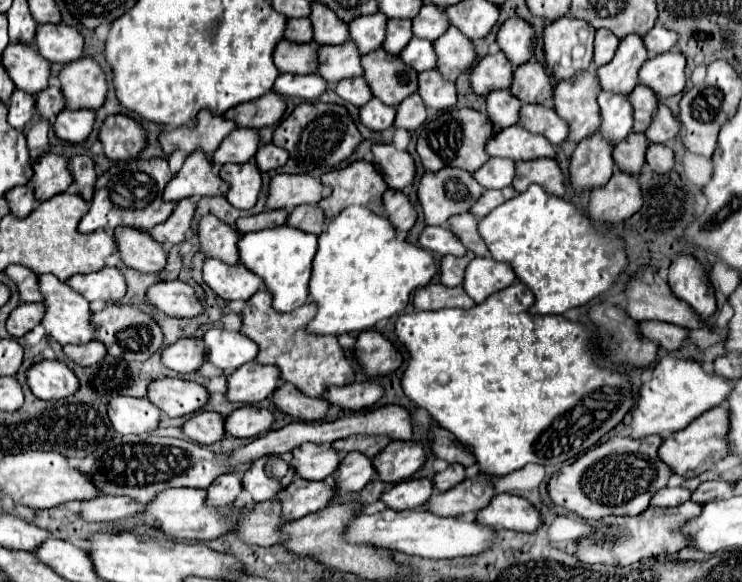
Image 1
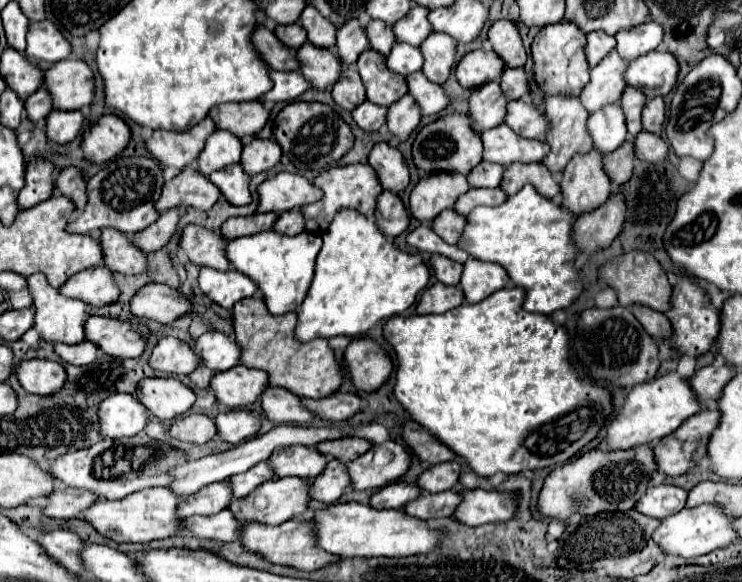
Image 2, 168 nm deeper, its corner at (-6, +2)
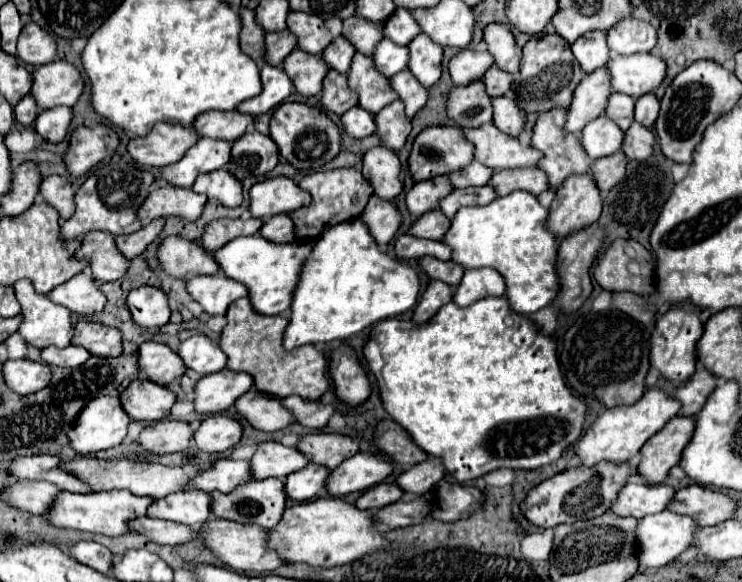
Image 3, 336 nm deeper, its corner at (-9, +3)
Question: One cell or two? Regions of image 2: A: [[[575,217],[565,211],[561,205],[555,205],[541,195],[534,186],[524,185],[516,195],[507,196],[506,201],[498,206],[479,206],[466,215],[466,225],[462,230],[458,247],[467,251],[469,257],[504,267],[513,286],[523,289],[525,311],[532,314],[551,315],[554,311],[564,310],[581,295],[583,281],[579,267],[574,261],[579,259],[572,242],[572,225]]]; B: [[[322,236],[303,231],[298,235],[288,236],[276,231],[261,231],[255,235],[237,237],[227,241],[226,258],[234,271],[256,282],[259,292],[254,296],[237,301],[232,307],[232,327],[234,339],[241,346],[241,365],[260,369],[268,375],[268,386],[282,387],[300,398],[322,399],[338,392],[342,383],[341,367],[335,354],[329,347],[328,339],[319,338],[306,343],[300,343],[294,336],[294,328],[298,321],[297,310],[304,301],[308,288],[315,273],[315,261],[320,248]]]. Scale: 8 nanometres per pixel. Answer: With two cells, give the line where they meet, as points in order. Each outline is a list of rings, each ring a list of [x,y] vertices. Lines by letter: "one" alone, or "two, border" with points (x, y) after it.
A: one
B: two, border (260, 291), (265, 307), (272, 314), (283, 314), (289, 311), (296, 312)

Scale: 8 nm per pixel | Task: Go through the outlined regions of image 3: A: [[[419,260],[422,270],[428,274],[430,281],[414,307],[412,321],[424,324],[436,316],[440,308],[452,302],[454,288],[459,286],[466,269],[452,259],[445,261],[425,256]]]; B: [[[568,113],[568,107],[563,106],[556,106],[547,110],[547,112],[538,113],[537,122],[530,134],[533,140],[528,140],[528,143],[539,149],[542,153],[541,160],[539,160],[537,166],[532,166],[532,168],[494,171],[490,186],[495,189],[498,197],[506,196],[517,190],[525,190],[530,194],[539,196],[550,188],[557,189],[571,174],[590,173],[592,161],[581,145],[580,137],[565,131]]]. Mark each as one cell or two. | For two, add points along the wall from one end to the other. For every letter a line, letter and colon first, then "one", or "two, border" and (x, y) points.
A: two, border (430, 279), (440, 279), (453, 288)
B: two, border (536, 166), (540, 167), (546, 174), (550, 187)

